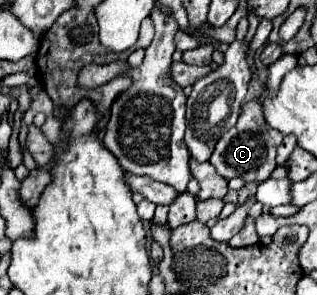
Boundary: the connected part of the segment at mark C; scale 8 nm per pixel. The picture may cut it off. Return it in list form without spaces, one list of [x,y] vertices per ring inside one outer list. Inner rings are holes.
[[[249,101],[243,105],[239,121],[235,127],[225,131],[221,139],[215,145],[215,151],[211,155],[211,165],[217,169],[217,173],[225,179],[239,177],[247,183],[261,183],[269,179],[269,175],[275,169],[275,151],[279,143],[283,141],[283,135],[277,129],[271,129],[263,117],[259,101]]]

